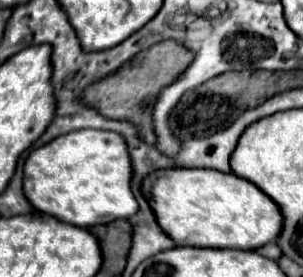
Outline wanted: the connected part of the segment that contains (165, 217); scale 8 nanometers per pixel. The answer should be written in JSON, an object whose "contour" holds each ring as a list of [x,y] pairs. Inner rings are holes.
{"contour":[[[166,168],[150,174],[144,180],[144,196],[152,202],[158,224],[178,246],[198,246],[198,248],[248,248],[258,250],[268,242],[274,242],[284,226],[284,216],[276,202],[266,198],[266,194],[246,178],[232,172],[220,174],[218,170],[200,168]]]}

